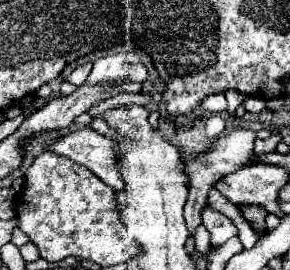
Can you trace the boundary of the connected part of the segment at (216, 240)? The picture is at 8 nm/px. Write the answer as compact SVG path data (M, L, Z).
M207 207L203 211L203 225L211 233L211 245L213 247L223 245L227 239L231 239L233 235L237 235L237 227L233 225L233 221L229 217L225 217L223 213L211 209L211 207Z

